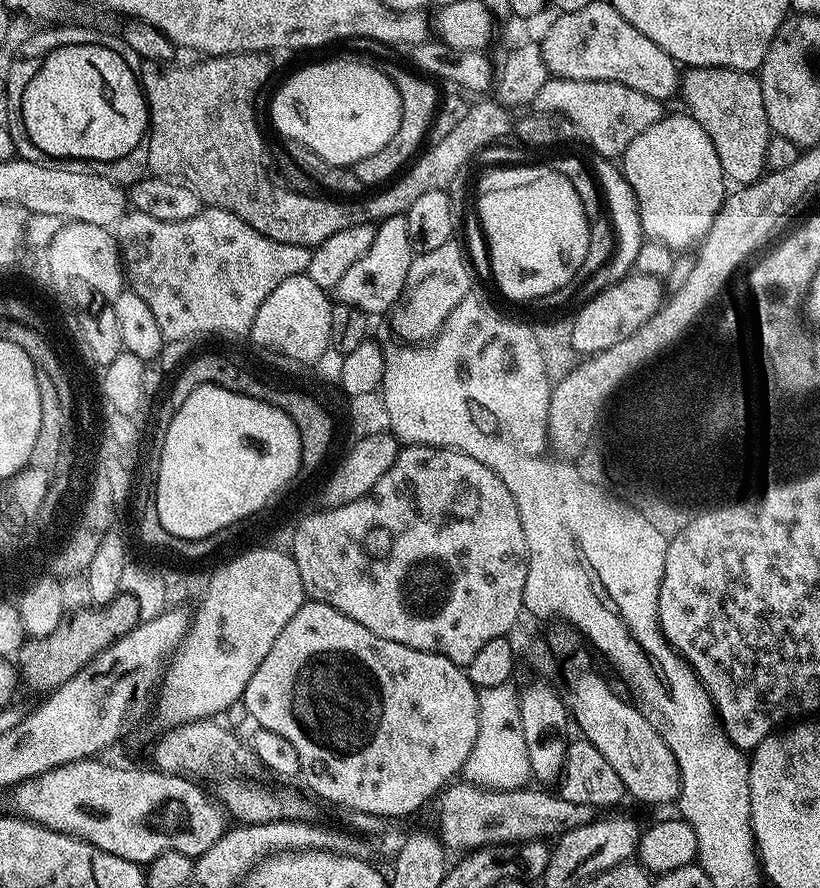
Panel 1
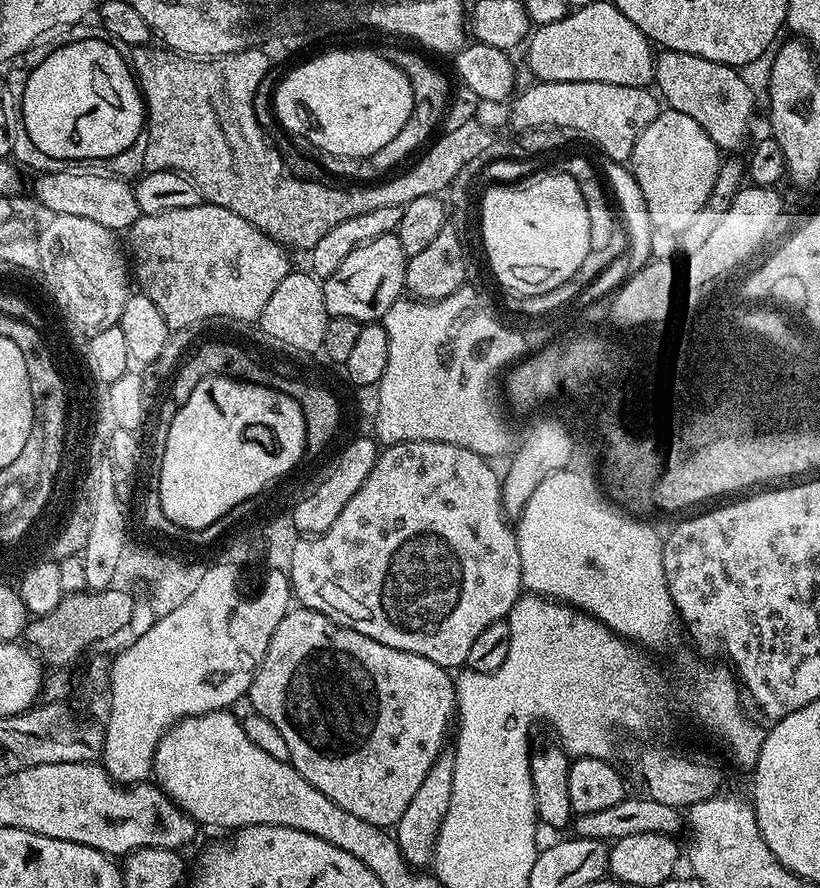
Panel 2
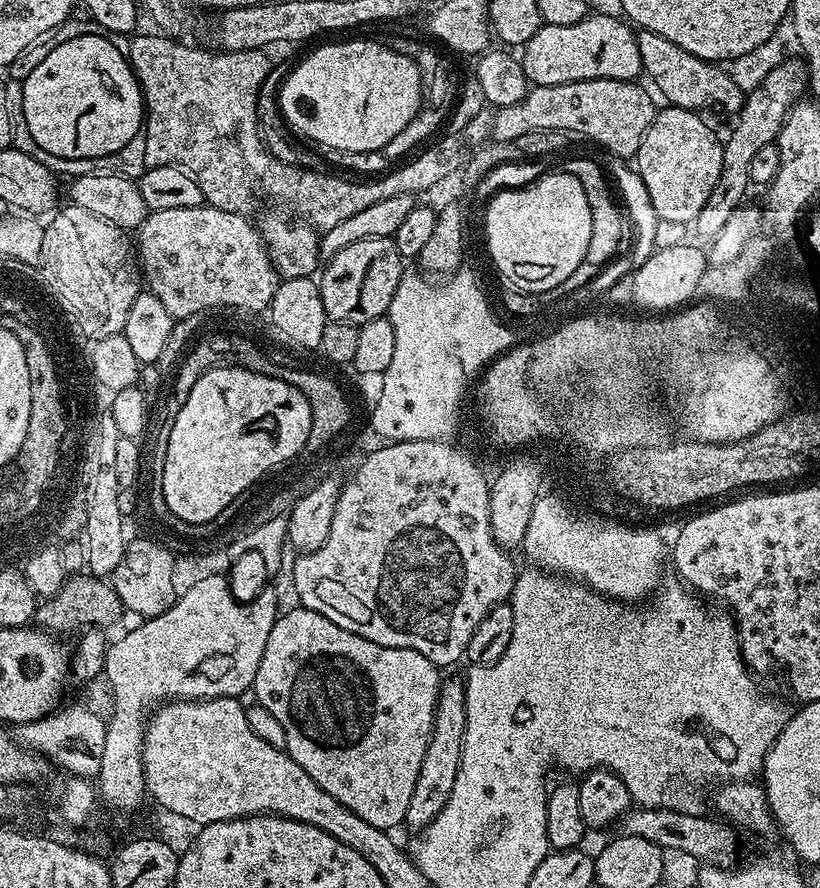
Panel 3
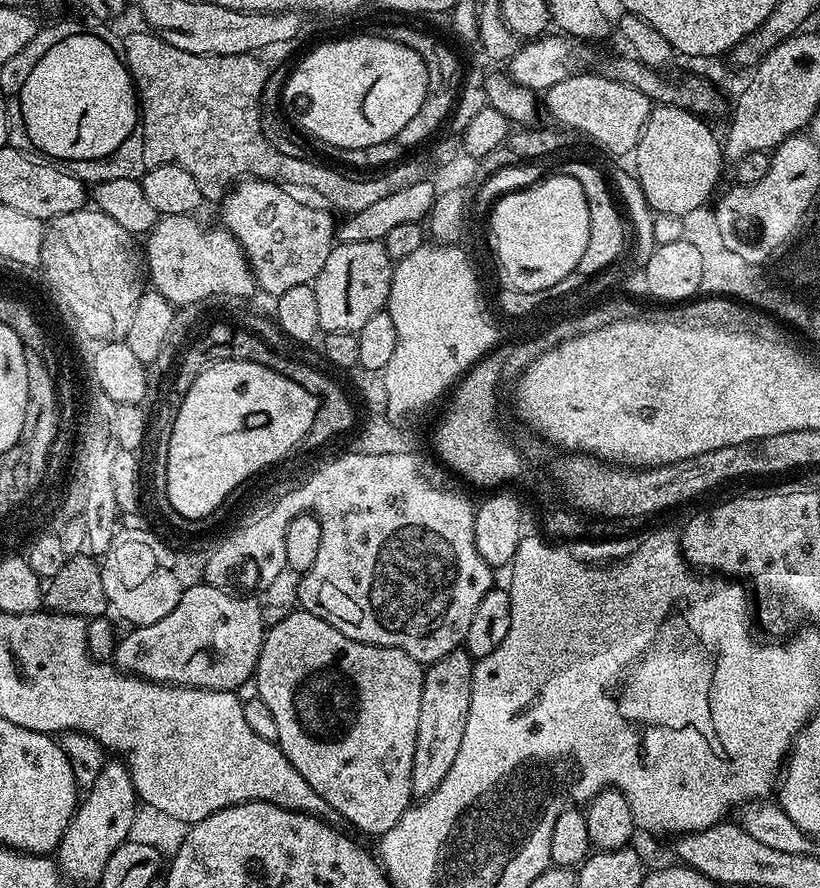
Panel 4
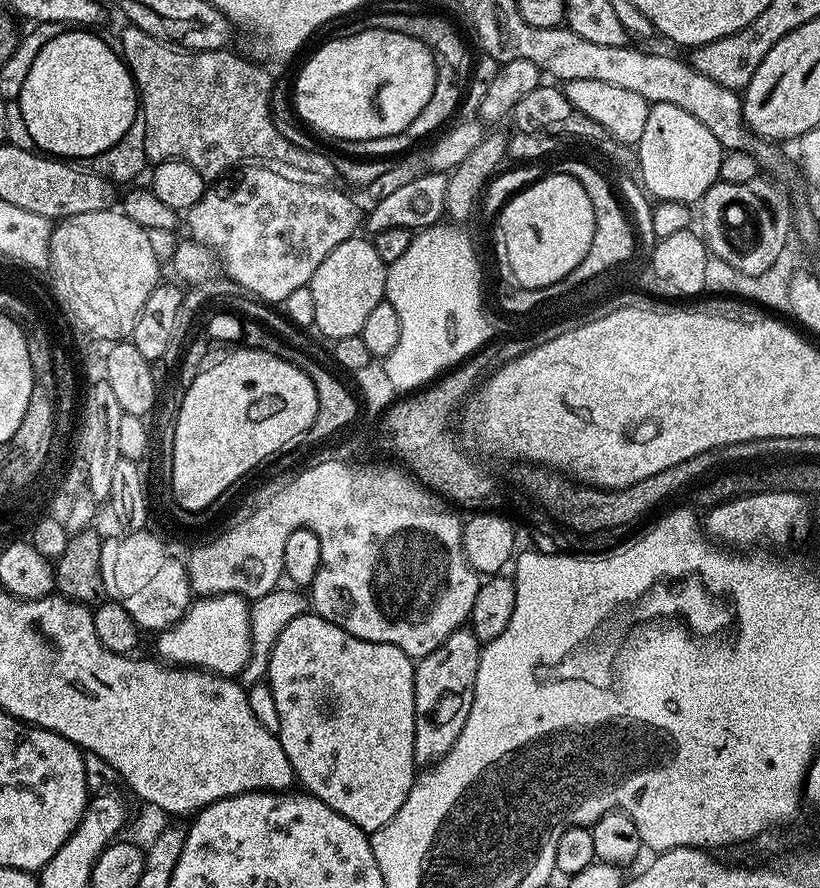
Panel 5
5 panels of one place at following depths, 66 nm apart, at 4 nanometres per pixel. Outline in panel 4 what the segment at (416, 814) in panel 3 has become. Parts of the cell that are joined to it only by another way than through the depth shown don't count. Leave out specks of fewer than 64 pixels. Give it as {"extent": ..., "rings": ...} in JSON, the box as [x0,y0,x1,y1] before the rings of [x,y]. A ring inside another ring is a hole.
{"extent":[412,647,473,798],"rings":[[[463,647],[454,649],[446,658],[438,658],[424,670],[424,686],[422,692],[422,714],[418,714],[418,742],[414,750],[414,766],[412,767],[413,797],[423,798],[436,789],[446,778],[450,766],[454,766],[454,758],[462,746],[462,734],[466,734],[466,722],[472,705],[472,670],[473,657]]]}

